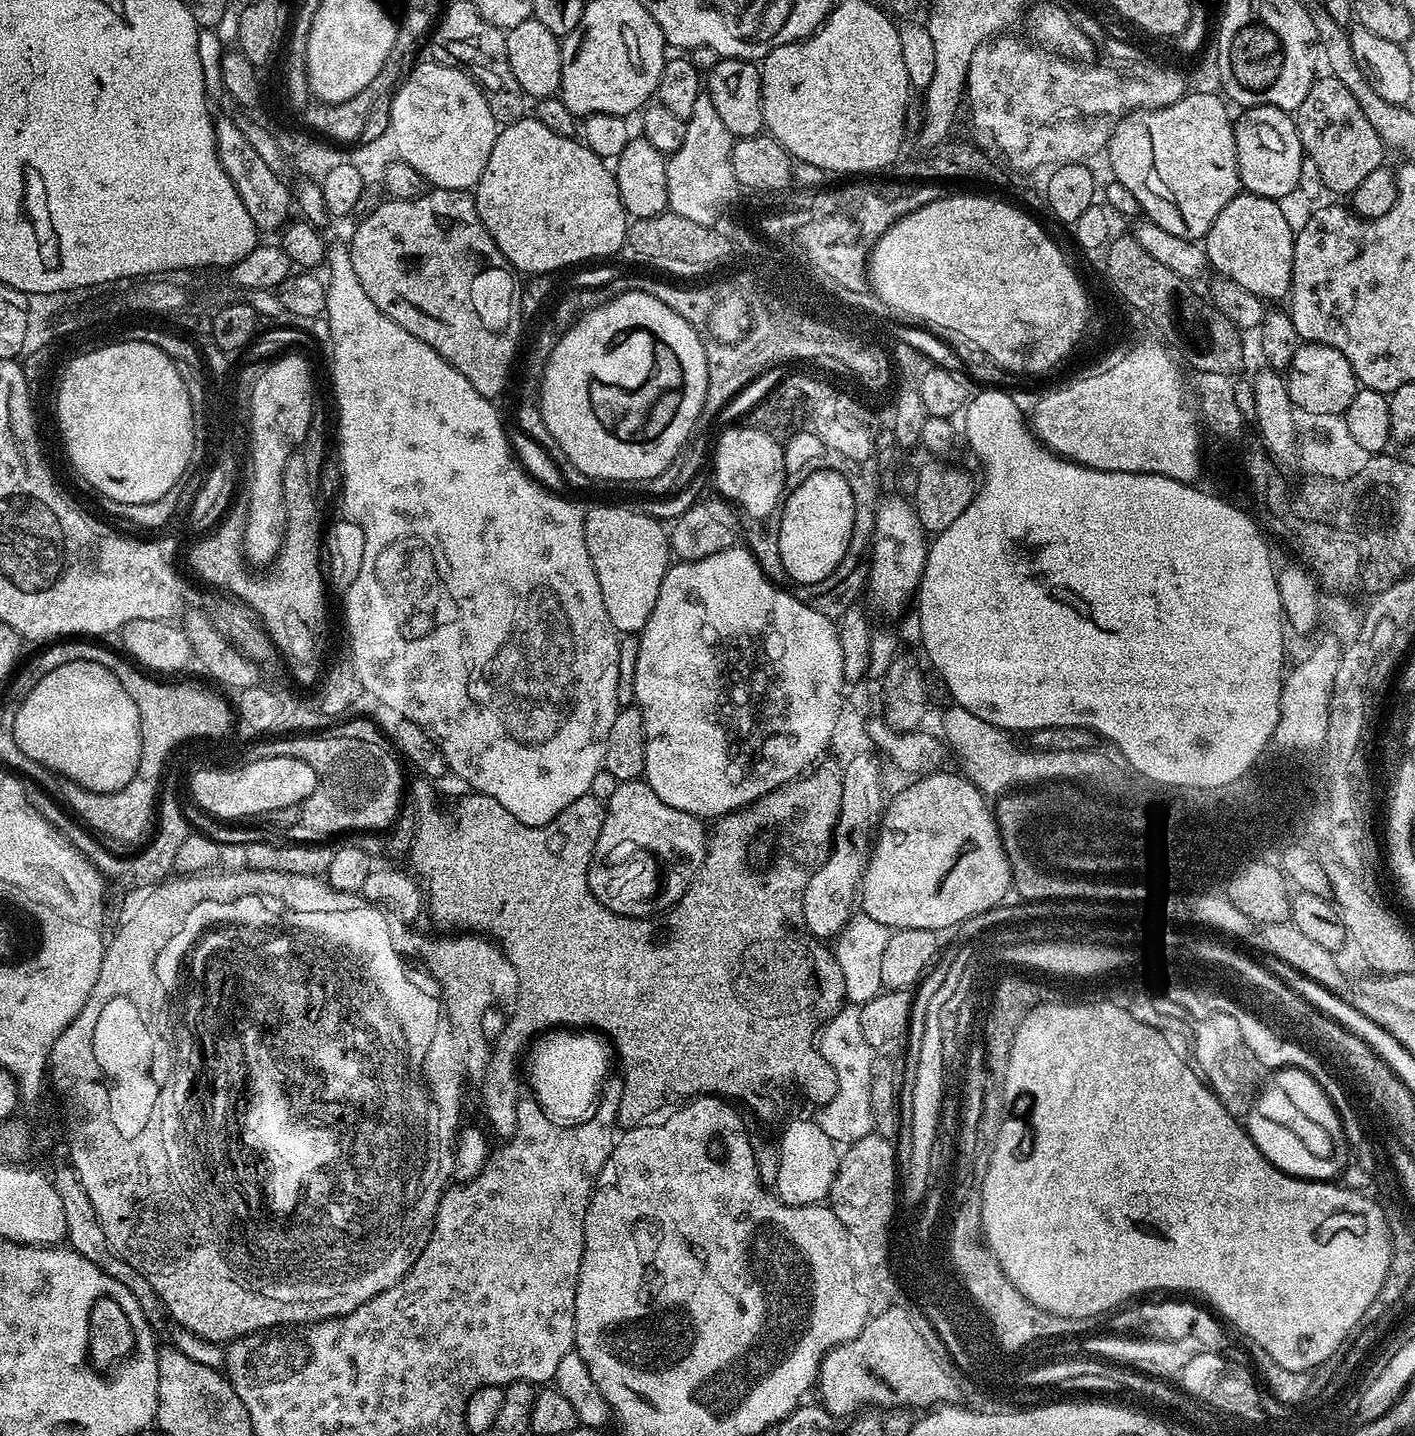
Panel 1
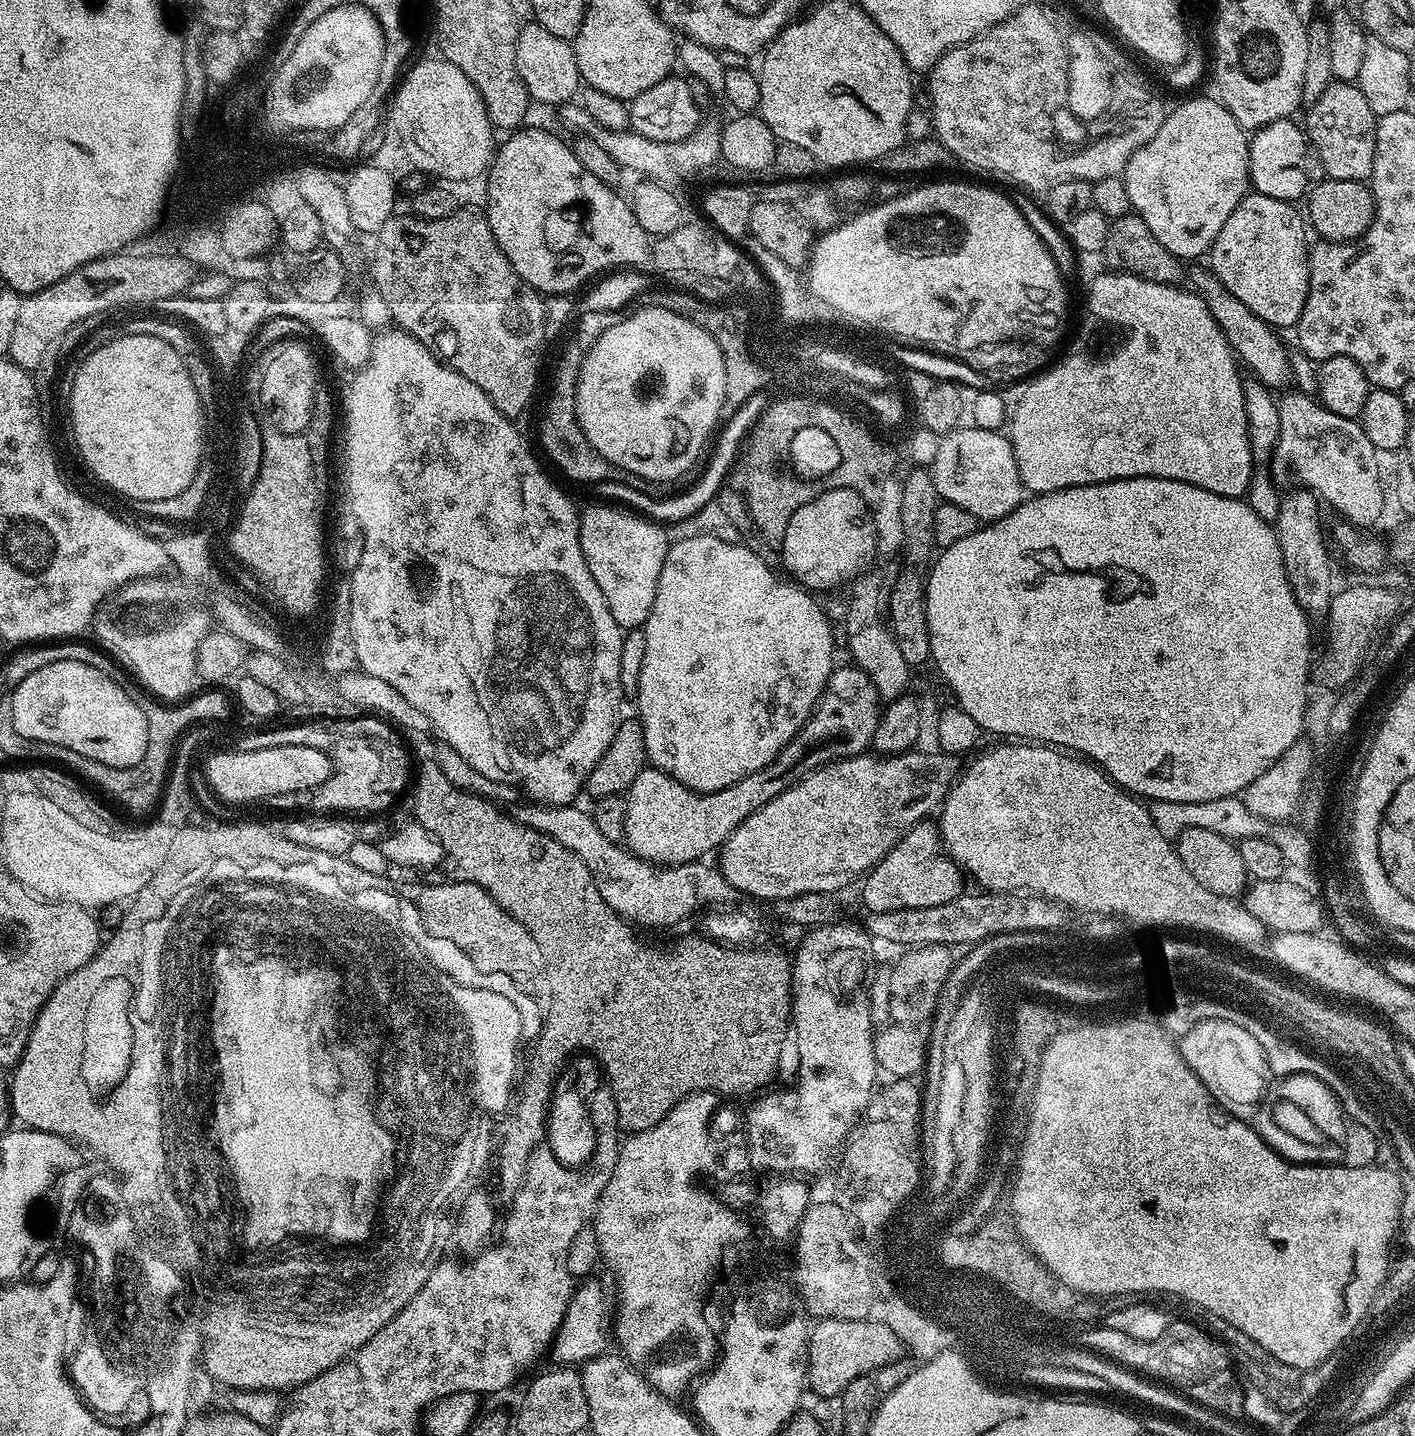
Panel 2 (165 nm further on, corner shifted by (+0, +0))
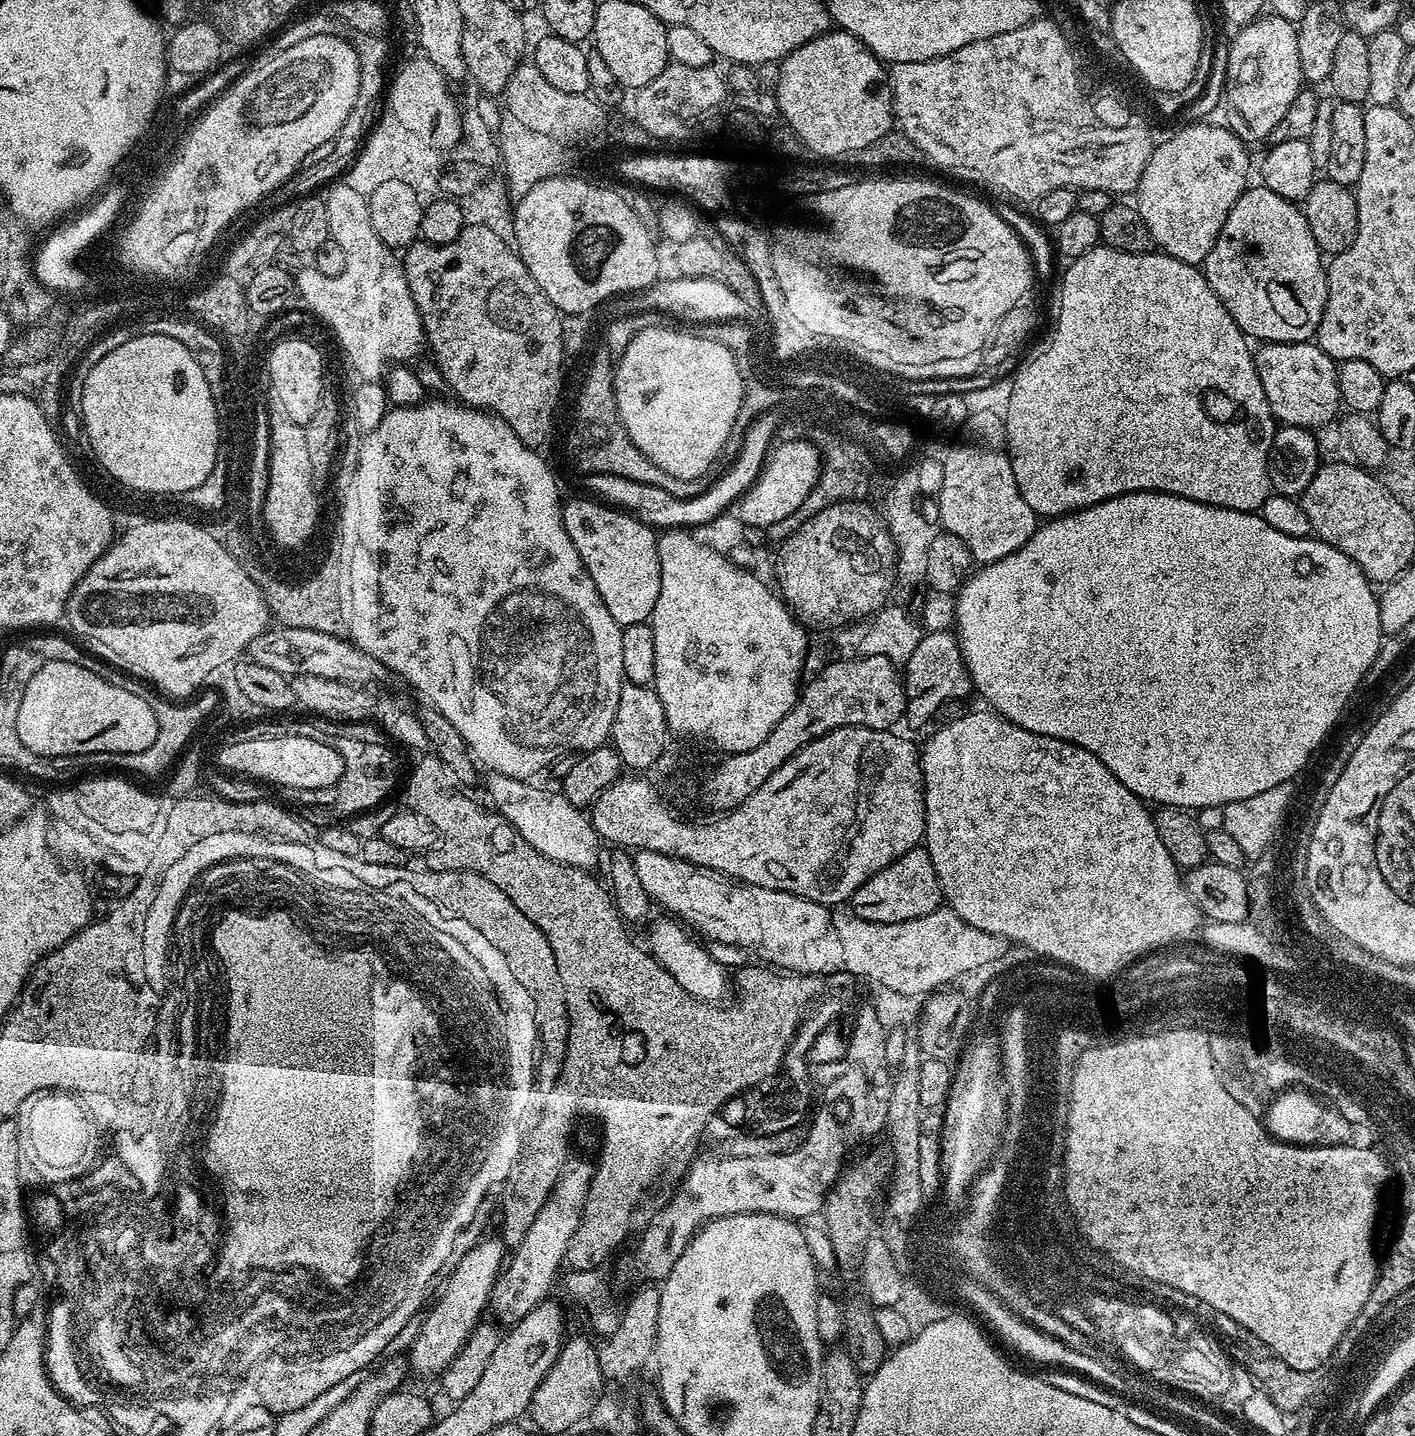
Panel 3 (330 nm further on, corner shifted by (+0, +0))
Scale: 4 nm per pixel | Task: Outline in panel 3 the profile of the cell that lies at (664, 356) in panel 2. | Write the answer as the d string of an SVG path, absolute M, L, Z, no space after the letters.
M647 328L626 346L616 364L614 394L626 434L654 466L662 466L674 478L700 479L722 451L731 434L743 402L743 380L734 354L722 342L710 341L695 331L679 332L676 328Z

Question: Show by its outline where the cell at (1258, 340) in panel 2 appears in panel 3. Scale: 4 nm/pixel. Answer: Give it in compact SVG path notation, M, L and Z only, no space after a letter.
M1316 343L1264 344L1255 349L1254 355L1262 390L1266 390L1270 410L1281 425L1317 430L1341 415L1337 361L1330 359Z

